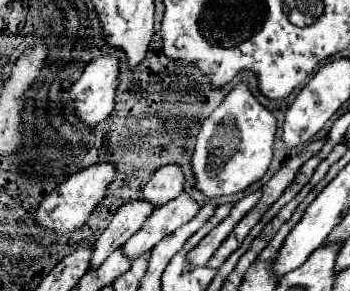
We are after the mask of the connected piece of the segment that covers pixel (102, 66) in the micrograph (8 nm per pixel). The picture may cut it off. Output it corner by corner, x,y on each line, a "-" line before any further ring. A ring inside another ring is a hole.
101,55
87,63
79,81
71,87
77,117
91,127
101,123
115,107
119,85
119,59

